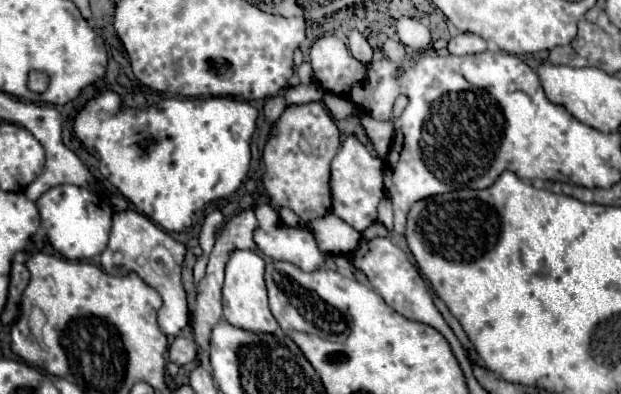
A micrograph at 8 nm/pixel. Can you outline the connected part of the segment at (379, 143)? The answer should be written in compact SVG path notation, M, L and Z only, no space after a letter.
M362 114L360 120L362 120L362 126L364 126L366 134L370 136L378 156L384 160L388 156L390 144L392 144L392 132L394 132L392 122L378 122L370 114Z

